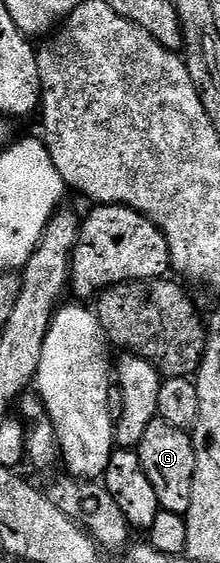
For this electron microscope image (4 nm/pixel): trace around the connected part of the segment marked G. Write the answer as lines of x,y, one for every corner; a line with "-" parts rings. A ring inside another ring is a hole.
158,417
153,424
149,424
149,428
145,428
145,436
141,436
137,453
145,468
145,476
149,476
149,484
153,484
153,492
157,492
160,507
185,516
193,500
195,443
192,435
181,428
173,428
173,424

